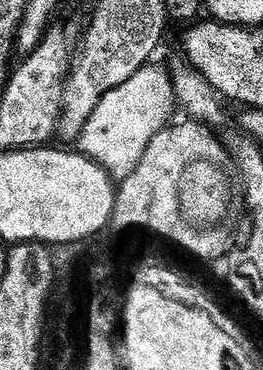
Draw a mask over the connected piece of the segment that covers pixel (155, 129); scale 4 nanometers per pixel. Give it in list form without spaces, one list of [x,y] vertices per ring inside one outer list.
[[[149,63],[133,77],[126,79],[122,87],[110,91],[100,100],[80,132],[79,152],[113,178],[123,179],[130,171],[134,171],[150,139],[154,139],[154,135],[158,135],[173,120],[172,109],[176,108],[176,93],[172,90],[169,70],[159,69],[156,63]]]

